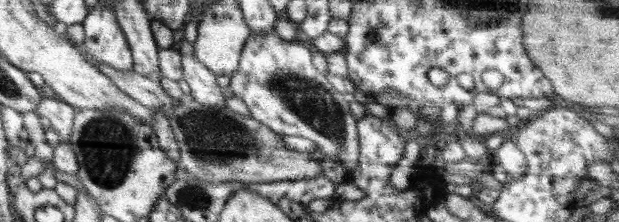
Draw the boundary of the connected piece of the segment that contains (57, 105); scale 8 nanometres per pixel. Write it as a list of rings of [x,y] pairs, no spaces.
[[[42,94],[38,106],[33,113],[40,118],[48,118],[52,128],[58,132],[60,141],[70,141],[72,122],[76,109],[59,99],[48,99]]]

